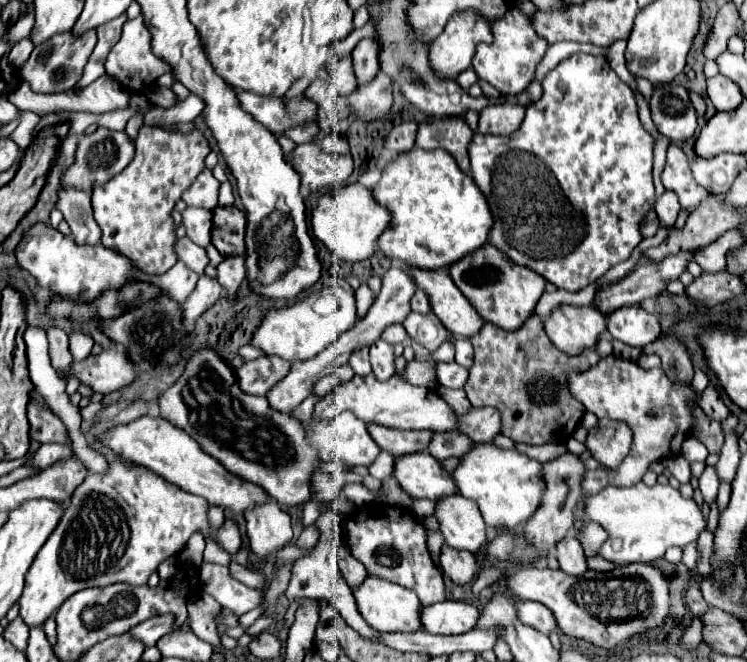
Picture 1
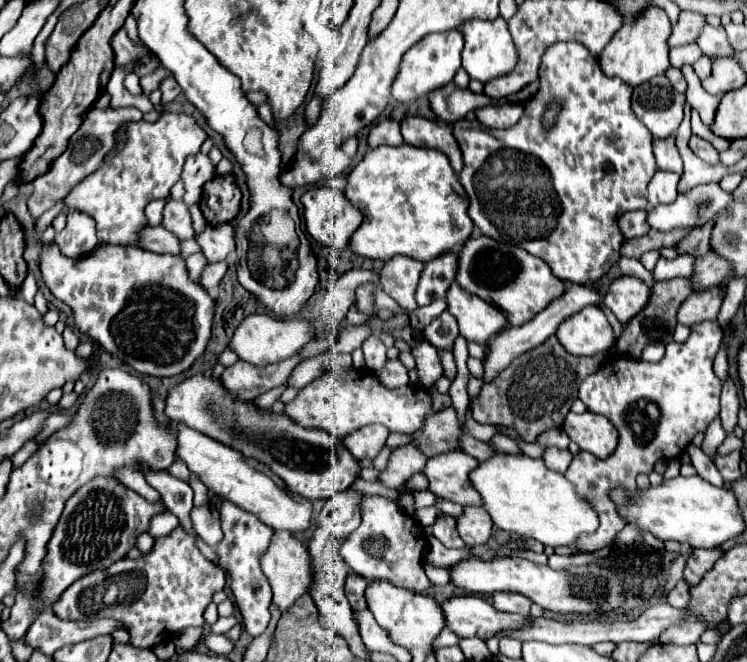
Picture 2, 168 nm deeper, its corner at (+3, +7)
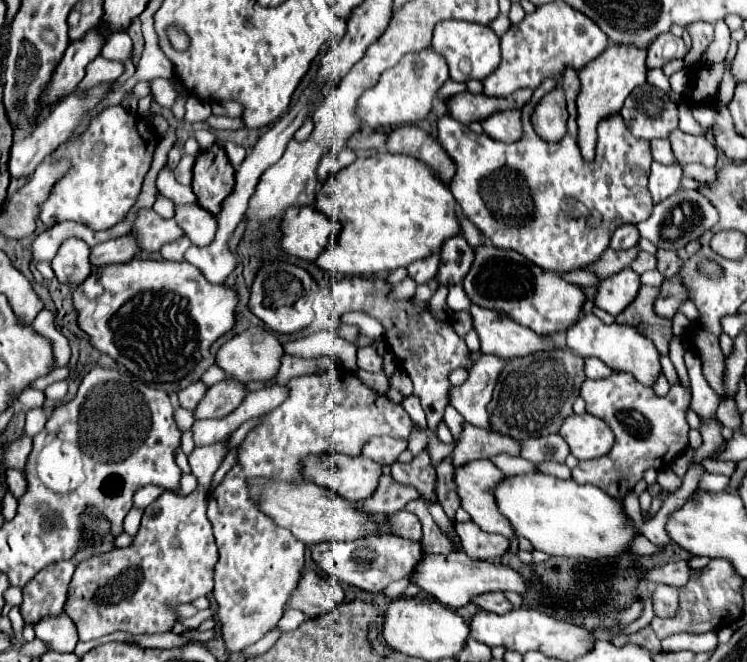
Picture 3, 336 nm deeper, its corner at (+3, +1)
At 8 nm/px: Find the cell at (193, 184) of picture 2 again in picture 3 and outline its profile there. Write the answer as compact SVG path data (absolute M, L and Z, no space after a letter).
M182 155L178 167L174 169L174 177L182 185L192 185L192 163L196 163L196 157Z

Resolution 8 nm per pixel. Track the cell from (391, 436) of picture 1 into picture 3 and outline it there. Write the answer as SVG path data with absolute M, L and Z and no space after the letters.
M464 423L464 429L456 439L456 445L452 451L452 465L460 467L460 465L466 465L468 461L490 459L498 453L518 455L520 445L514 439L508 439L508 435L478 429L470 423Z

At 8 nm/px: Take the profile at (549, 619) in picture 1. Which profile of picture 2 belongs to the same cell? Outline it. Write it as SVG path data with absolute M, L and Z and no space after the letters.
M492 593L494 607L506 613L530 613L530 601L520 593Z

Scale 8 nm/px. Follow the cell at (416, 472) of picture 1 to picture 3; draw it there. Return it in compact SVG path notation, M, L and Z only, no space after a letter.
M480 459L476 463L466 463L464 467L456 467L456 475L454 475L454 483L456 483L456 493L460 497L460 507L470 515L470 519L482 527L484 531L488 533L500 533L504 537L514 537L512 533L512 525L508 523L506 517L502 517L498 513L498 507L496 507L496 501L494 501L494 487L496 483L502 479L504 475L500 473L500 469L496 469L492 465L492 461L488 459Z

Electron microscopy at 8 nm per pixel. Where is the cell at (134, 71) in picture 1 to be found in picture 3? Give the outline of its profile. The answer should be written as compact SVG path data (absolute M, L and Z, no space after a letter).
M116 31L108 37L108 43L102 47L102 57L126 63L132 57L132 41L126 31Z

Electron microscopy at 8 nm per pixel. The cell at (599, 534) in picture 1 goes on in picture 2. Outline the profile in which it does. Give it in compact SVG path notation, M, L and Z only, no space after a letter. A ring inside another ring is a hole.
M702 321L694 327L690 327L690 337L684 343L668 343L666 355L662 361L658 363L648 363L648 361L634 361L630 357L618 357L610 363L606 363L604 367L600 367L596 373L588 375L588 379L580 385L580 399L586 405L588 411L592 413L600 413L604 417L608 417L612 421L612 425L618 429L618 447L614 449L614 453L606 459L598 459L598 457L584 457L582 451L578 455L574 455L572 465L566 471L568 481L572 481L576 485L576 489L584 489L584 493L588 493L588 497L592 497L592 505L596 505L598 517L600 517L600 527L596 533L590 533L588 537L580 537L580 541L576 541L576 547L586 549L586 551L596 551L606 547L626 525L628 521L618 513L616 503L610 499L610 491L616 487L624 487L626 491L636 491L636 475L638 473L652 473L654 463L658 459L674 459L680 453L684 453L686 445L692 441L692 437L698 431L706 431L708 423L712 419L718 417L720 413L720 389L722 389L722 381L716 377L714 373L714 357L720 349L720 341L722 341L722 329L718 325L718 321ZM648 405L656 405L658 413L650 413Z

